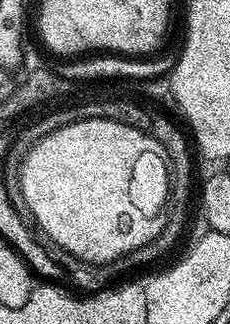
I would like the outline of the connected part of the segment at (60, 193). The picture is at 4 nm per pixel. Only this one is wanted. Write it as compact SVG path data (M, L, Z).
M83 119L77 120L76 123L73 124L65 124L64 127L56 129L55 132L41 137L28 149L19 165L18 183L21 193L24 194L26 204L29 205L29 209L32 210L34 226L38 228L42 234L53 237L72 260L84 265L111 263L114 259L121 257L123 254L133 252L133 249L139 249L147 242L153 241L153 239L161 233L162 227L166 224L168 201L167 161L161 154L161 148L155 136L141 127L130 127L124 123L109 121L108 119Z

